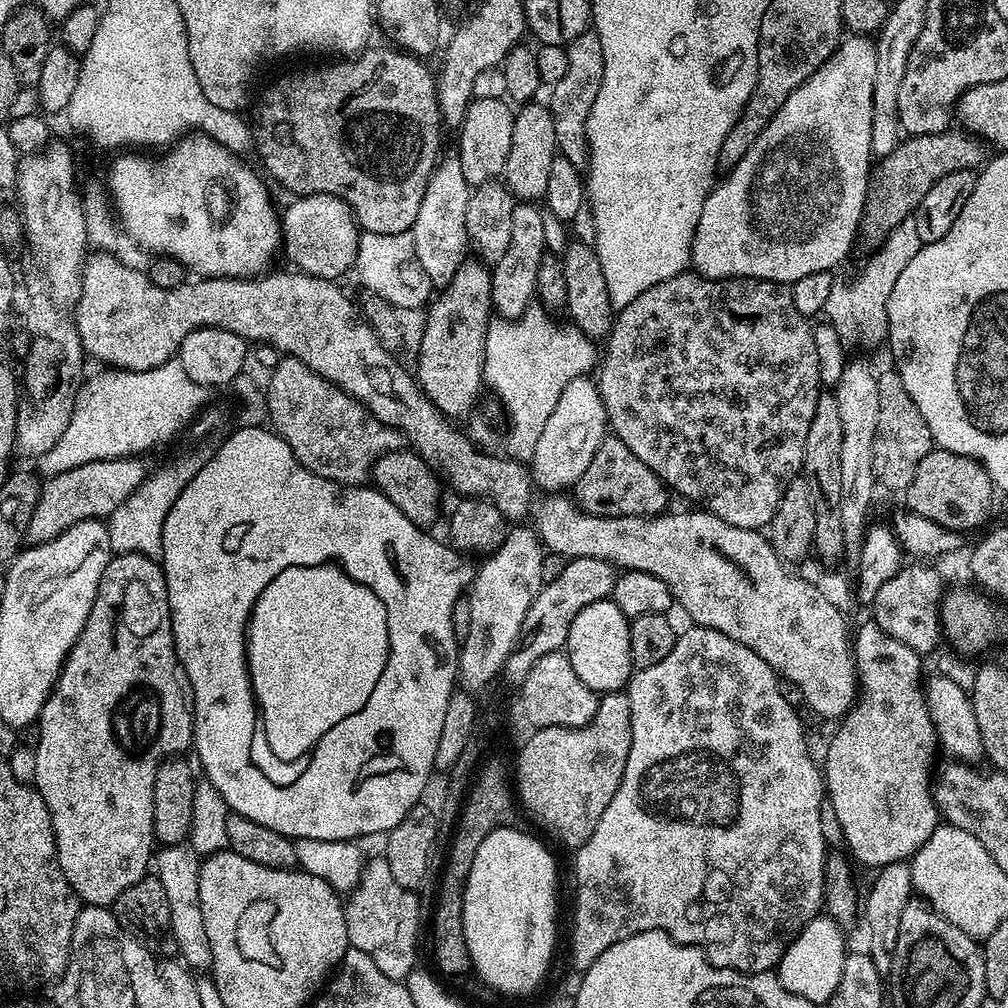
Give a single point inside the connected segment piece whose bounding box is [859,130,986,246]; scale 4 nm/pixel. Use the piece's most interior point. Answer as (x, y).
(900, 180)

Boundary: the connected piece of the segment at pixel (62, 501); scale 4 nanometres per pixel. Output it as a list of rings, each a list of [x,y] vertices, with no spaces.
[[[123,456],[118,460],[95,460],[94,462],[86,462],[82,466],[74,466],[65,472],[49,475],[41,485],[40,501],[30,518],[30,526],[26,537],[27,543],[29,545],[45,544],[54,538],[58,538],[79,520],[112,516],[114,510],[118,510],[118,506],[122,506],[126,502],[126,498],[130,498],[130,494],[134,494],[134,490],[138,490],[138,486],[148,479],[150,468],[147,468],[142,461],[143,459],[140,456]]]

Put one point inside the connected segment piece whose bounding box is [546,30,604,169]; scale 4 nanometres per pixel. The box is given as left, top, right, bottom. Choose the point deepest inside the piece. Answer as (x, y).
(572, 96)

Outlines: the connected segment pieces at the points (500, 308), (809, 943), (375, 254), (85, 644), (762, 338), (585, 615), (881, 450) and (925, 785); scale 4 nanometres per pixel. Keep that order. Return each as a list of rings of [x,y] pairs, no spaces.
[[[517,203],[510,225],[510,246],[506,246],[506,254],[491,269],[492,274],[492,307],[505,320],[519,320],[521,314],[533,307],[538,282],[538,266],[545,254],[545,231],[542,230],[542,211],[535,203]]]
[[[821,914],[814,917],[792,939],[791,946],[782,954],[778,965],[778,975],[782,986],[786,986],[790,994],[798,994],[818,1006],[824,1006],[834,994],[834,990],[838,990],[846,955],[844,932],[839,927],[843,928],[833,917]]]
[[[411,231],[402,234],[364,232],[358,242],[354,276],[372,291],[369,293],[373,297],[386,300],[400,310],[420,307],[423,309],[434,292],[433,285],[424,277],[422,266],[416,260]]]
[[[122,552],[113,555],[112,561],[106,566],[102,578],[98,582],[98,594],[94,598],[94,606],[90,610],[90,618],[86,618],[86,626],[68,651],[68,657],[60,671],[47,702],[42,706],[38,729],[40,737],[34,743],[34,787],[40,797],[46,802],[52,819],[52,829],[56,839],[56,853],[62,874],[66,874],[66,882],[80,895],[85,905],[97,908],[108,908],[115,905],[118,894],[122,890],[130,890],[134,882],[149,875],[150,865],[154,860],[154,780],[160,765],[169,758],[179,757],[194,744],[194,717],[182,683],[182,672],[176,659],[174,634],[172,633],[172,615],[168,605],[168,591],[164,581],[163,567],[151,556],[139,556],[133,552]]]
[[[692,270],[682,271],[674,278],[666,278],[666,282],[650,286],[650,290],[638,294],[630,306],[615,313],[612,329],[606,337],[608,349],[605,352],[603,349],[602,363],[598,368],[598,387],[605,414],[608,415],[607,427],[619,440],[626,442],[630,450],[634,450],[634,458],[642,458],[650,470],[657,472],[675,495],[677,492],[693,500],[696,503],[693,505],[705,512],[713,512],[730,526],[746,530],[767,529],[778,510],[778,502],[782,502],[782,494],[786,494],[786,486],[790,486],[795,476],[801,475],[806,434],[810,430],[810,422],[814,422],[814,410],[822,394],[818,350],[814,346],[812,329],[809,317],[802,315],[798,306],[794,306],[791,287],[779,284],[777,280],[755,280],[745,276],[711,280]]]
[[[611,598],[590,602],[574,618],[566,645],[566,654],[574,666],[574,674],[598,694],[621,691],[632,679],[633,666],[630,658],[630,620],[618,610]]]
[[[895,370],[880,372],[876,377],[878,386],[878,420],[877,434],[874,438],[874,474],[877,485],[881,489],[889,488],[896,494],[903,493],[910,486],[914,474],[918,470],[918,462],[926,458],[934,445],[930,426],[926,426],[926,418],[914,406],[914,398],[906,394],[906,386],[902,386],[900,373]]]
[[[867,622],[860,629],[854,632],[854,659],[856,662],[856,679],[858,681],[858,695],[855,704],[852,705],[847,716],[839,721],[836,733],[832,736],[832,741],[828,744],[828,753],[822,759],[822,775],[826,785],[827,799],[832,800],[834,812],[837,814],[840,823],[840,833],[842,840],[848,843],[848,848],[852,851],[853,856],[866,867],[871,870],[879,870],[890,863],[898,863],[907,861],[915,856],[916,851],[923,846],[930,838],[930,834],[934,834],[934,830],[938,827],[938,813],[936,811],[936,799],[932,797],[932,786],[934,783],[934,767],[932,763],[936,760],[936,752],[938,753],[938,741],[936,739],[936,731],[930,720],[928,707],[924,701],[924,690],[922,687],[922,675],[920,676],[920,660],[921,653],[910,650],[910,646],[902,646],[902,642],[898,642],[898,638],[890,638],[890,634],[886,634],[886,630],[882,630],[875,622]]]

